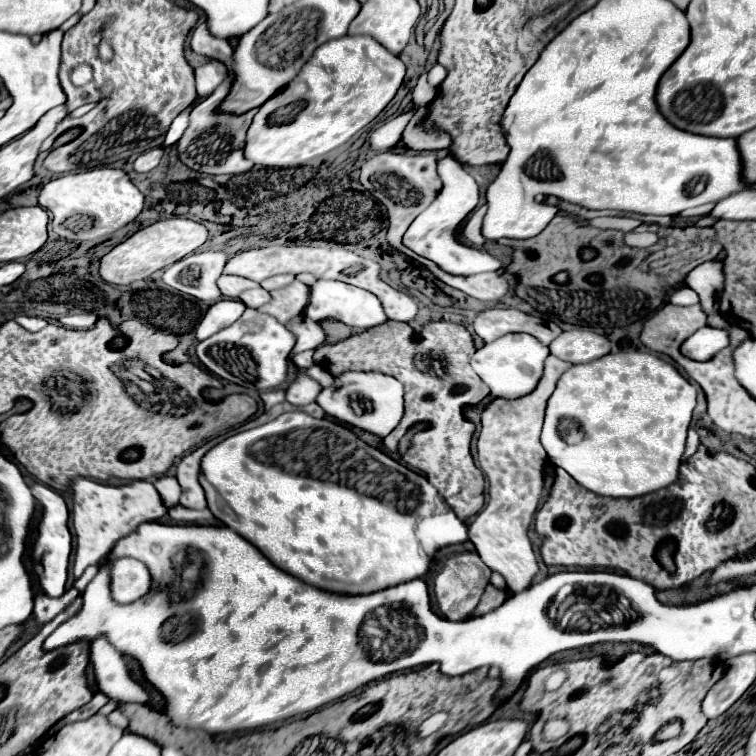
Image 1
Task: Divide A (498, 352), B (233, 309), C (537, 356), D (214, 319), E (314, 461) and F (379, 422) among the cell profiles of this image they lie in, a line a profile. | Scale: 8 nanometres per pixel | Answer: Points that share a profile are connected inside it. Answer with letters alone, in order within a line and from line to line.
A C
B D
E
F

